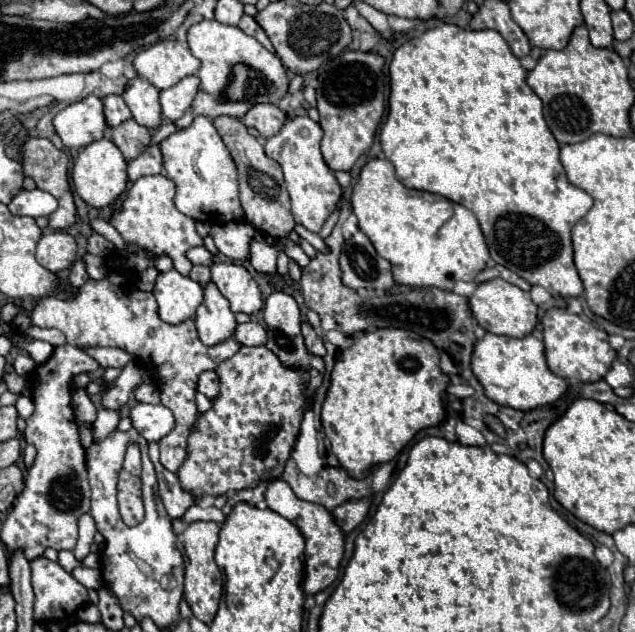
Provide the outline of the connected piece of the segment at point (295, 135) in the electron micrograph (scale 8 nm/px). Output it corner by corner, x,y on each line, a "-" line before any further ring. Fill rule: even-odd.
297,116
297,118
289,118
281,128
281,132
265,142
265,154
275,162
279,162
285,174
285,184
291,196
295,222
305,226
309,232
319,232
327,216
337,208
341,200
341,186
335,180
333,172
329,170
327,162
323,160
321,140
323,140
321,126
313,122
309,116
-
303,130
307,132
305,136
301,134

